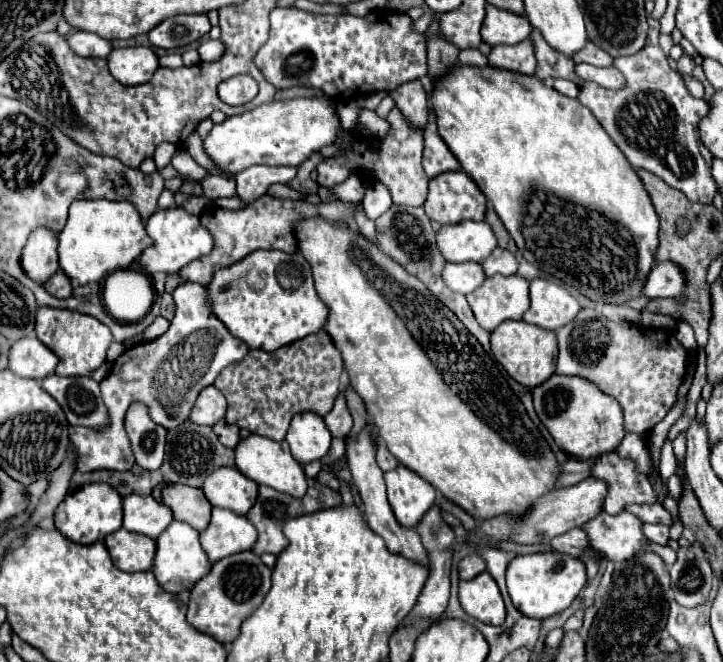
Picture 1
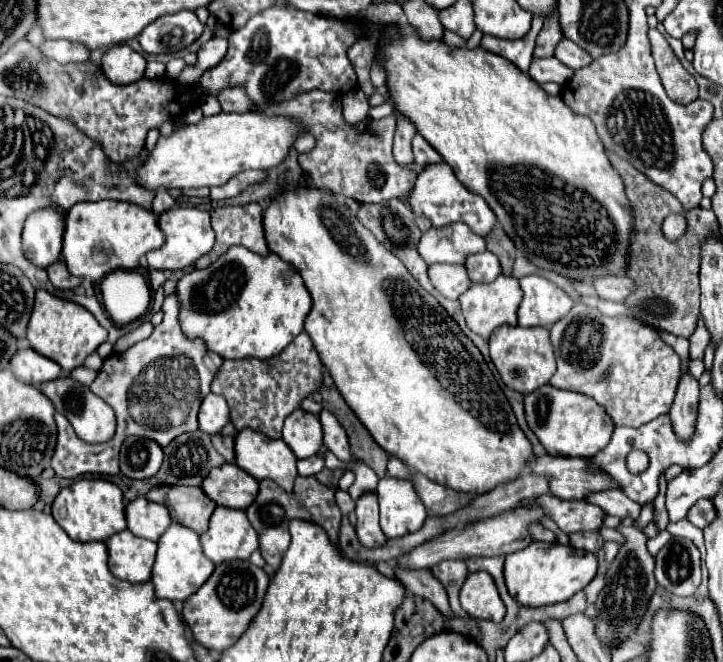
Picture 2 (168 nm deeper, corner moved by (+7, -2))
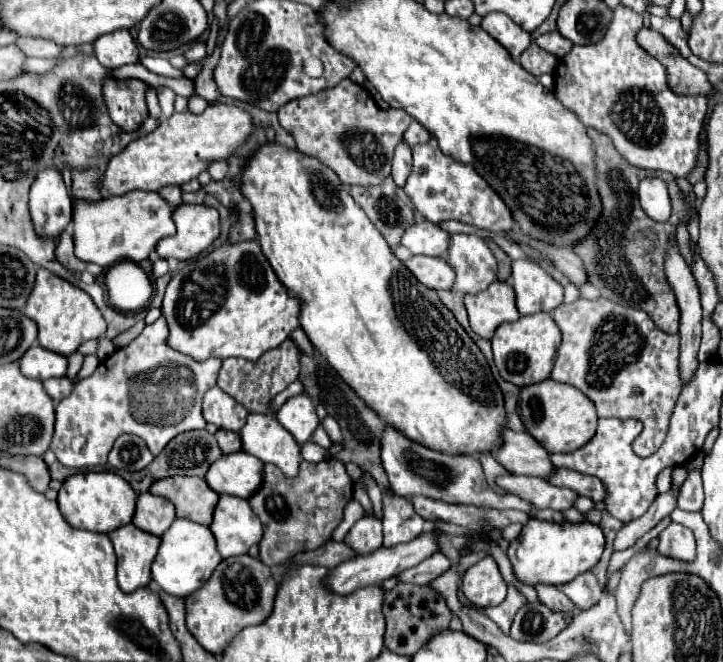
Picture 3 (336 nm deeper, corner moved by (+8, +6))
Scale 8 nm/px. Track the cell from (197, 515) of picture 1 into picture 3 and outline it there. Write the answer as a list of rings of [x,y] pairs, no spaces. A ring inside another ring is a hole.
[[[164,477],[160,481],[154,481],[150,491],[152,495],[170,499],[176,507],[176,517],[184,517],[200,525],[212,523],[212,513],[218,503],[218,493],[214,493],[204,479]]]

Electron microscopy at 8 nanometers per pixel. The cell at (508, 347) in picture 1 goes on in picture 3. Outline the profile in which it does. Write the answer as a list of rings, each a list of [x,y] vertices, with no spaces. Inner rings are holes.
[[[536,313],[532,317],[520,317],[514,323],[502,323],[492,337],[494,361],[500,375],[518,387],[532,385],[550,377],[558,345],[560,329],[550,317],[550,313]]]

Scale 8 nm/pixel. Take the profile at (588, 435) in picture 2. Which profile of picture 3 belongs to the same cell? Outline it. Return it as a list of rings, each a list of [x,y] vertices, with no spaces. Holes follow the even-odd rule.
[[[546,379],[526,385],[520,391],[520,417],[526,431],[548,449],[548,453],[568,453],[584,447],[594,435],[598,425],[596,407],[576,387]]]

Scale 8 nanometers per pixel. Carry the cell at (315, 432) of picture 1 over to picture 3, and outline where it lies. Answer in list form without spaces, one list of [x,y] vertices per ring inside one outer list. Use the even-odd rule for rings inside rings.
[[[308,395],[288,399],[278,409],[276,419],[280,421],[280,425],[286,431],[290,431],[294,435],[298,445],[304,445],[312,437],[312,433],[316,431],[316,427],[320,423],[320,419],[316,415],[316,409],[314,409],[314,403]]]

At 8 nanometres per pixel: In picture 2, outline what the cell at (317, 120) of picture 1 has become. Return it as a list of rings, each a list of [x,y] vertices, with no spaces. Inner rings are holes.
[[[261,111],[247,113],[219,113],[213,117],[205,117],[197,125],[181,125],[169,137],[159,137],[153,151],[147,155],[145,163],[137,167],[137,185],[147,191],[157,189],[191,189],[191,187],[215,187],[229,181],[229,177],[245,171],[245,169],[271,169],[287,157],[293,141],[303,133],[299,123],[289,121],[287,117],[267,117]]]

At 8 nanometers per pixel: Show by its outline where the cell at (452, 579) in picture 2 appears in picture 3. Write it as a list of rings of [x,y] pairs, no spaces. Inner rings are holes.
[[[434,553],[432,557],[424,559],[422,563],[418,563],[416,567],[406,569],[404,573],[398,575],[400,581],[404,583],[416,583],[416,585],[428,585],[428,581],[440,577],[442,573],[446,573],[452,567],[450,559],[444,553]]]

